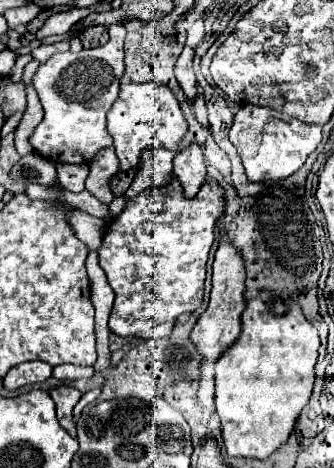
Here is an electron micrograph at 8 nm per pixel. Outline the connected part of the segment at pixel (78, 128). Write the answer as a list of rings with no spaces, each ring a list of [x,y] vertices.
[[[113,24],[109,26],[109,42],[101,48],[81,50],[79,54],[63,52],[51,56],[45,64],[39,66],[39,70],[33,76],[33,88],[39,94],[39,100],[43,104],[45,116],[41,124],[33,130],[33,136],[29,136],[29,144],[35,154],[51,160],[53,164],[89,164],[103,148],[113,146],[113,138],[109,136],[105,128],[105,114],[109,112],[111,104],[117,98],[119,92],[119,80],[123,76],[123,40],[125,40],[125,26]]]

